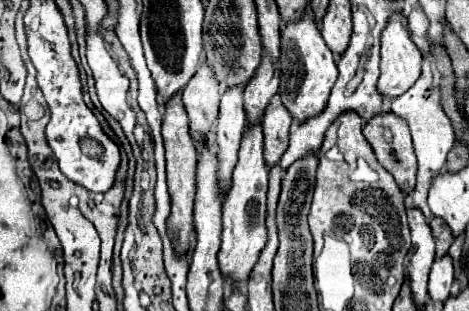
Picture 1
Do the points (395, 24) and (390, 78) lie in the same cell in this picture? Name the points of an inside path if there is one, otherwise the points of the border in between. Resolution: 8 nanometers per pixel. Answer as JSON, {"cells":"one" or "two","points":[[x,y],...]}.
{"cells":"one","points":[[394,51]]}

